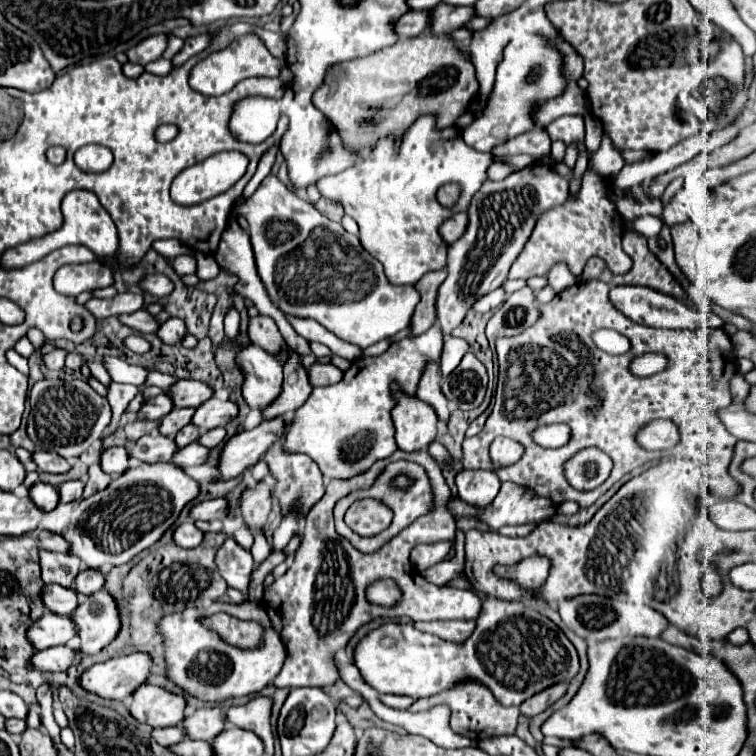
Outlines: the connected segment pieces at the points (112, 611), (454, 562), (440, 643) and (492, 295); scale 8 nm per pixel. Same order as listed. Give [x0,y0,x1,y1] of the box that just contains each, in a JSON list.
[[70,590,120,654],[420,530,465,586],[354,598,578,706],[474,288,506,312]]

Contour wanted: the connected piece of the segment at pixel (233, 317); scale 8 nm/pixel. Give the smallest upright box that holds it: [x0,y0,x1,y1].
[224,306,240,338]

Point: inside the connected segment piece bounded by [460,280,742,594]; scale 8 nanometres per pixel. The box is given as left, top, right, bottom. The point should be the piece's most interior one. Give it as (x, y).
(552, 372)

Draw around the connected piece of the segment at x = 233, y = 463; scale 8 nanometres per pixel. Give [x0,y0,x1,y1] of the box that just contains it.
[218,418,284,480]

